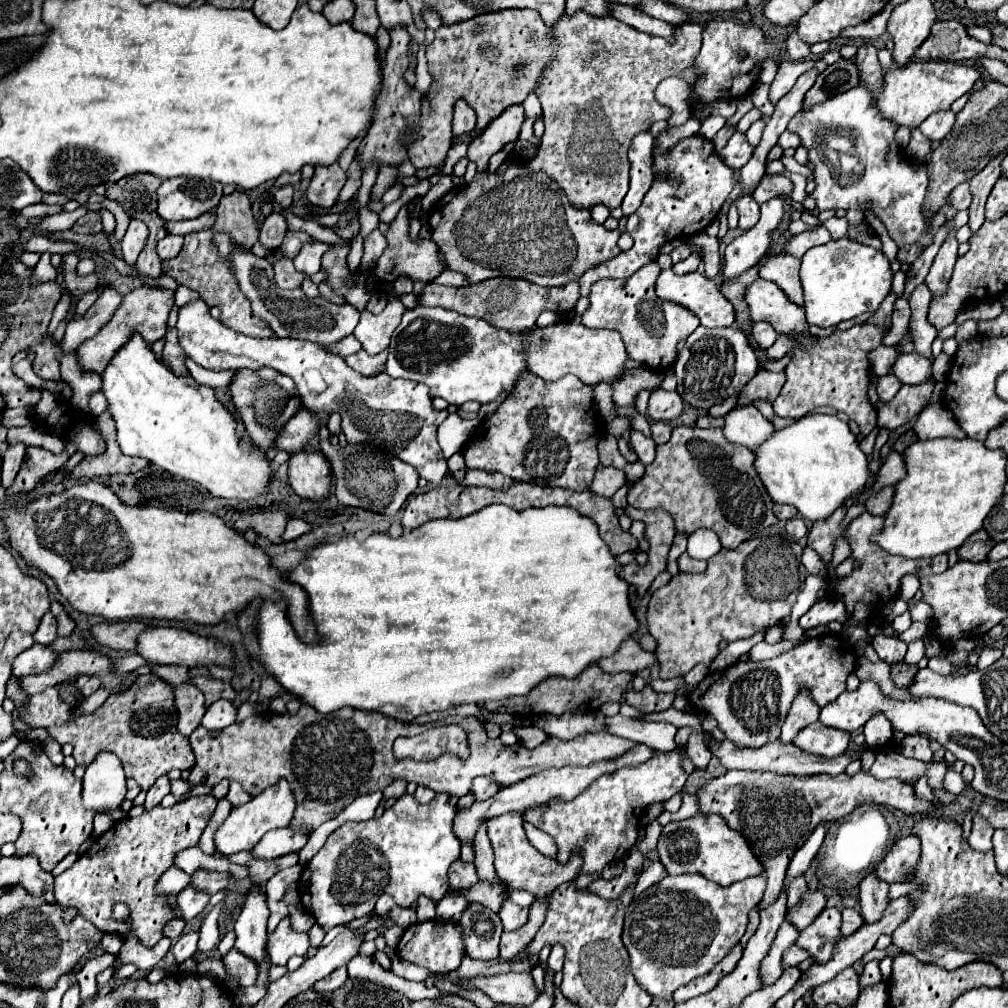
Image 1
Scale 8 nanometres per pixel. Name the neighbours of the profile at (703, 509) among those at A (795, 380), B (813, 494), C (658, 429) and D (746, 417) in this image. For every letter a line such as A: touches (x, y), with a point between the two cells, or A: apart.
A: apart
B: touches (760, 478)
C: touches (669, 437)
D: touches (734, 442)

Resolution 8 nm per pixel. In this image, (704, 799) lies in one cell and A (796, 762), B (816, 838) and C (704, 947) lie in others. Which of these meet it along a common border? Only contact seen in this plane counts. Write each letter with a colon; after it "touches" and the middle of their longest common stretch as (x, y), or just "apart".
A: touches (785, 773)
B: touches (801, 845)
C: touches (764, 888)

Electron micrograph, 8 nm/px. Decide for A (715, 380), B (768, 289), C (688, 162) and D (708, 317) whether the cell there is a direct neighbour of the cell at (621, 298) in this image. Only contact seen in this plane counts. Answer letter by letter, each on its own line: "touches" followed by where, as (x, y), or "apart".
A: touches (693, 331)
B: apart
C: touches (616, 278)
D: touches (674, 300)

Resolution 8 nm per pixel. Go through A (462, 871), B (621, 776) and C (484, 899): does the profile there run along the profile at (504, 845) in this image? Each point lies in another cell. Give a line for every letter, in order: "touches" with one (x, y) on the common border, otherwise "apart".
A: apart
B: touches (569, 859)
C: touches (506, 883)

